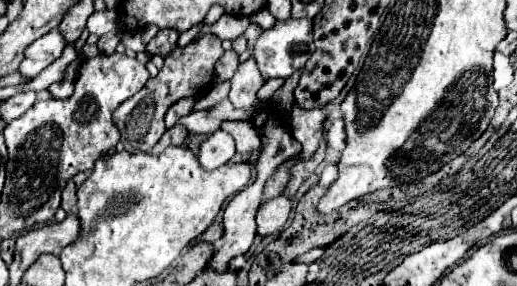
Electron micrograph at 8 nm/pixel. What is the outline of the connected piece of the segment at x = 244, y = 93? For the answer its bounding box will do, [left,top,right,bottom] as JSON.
[229,58,263,108]

